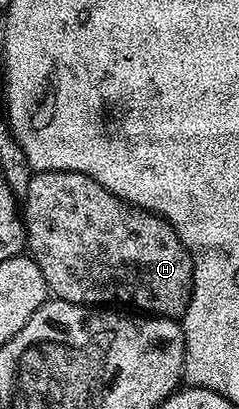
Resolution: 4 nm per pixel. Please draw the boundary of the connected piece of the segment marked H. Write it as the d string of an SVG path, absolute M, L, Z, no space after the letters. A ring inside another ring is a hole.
M34 173L28 183L28 193L24 204L21 206L20 217L24 222L26 230L29 256L33 257L34 262L40 267L40 271L46 280L47 290L57 300L67 301L73 305L89 305L91 307L110 307L113 305L126 307L122 305L131 305L132 308L139 309L137 311L139 314L151 317L172 317L178 319L185 313L190 302L190 294L195 292L194 264L184 247L184 243L180 243L174 228L158 214L150 213L146 209L137 209L136 206L129 205L128 202L120 200L116 195L112 195L112 191L100 187L100 183L88 179L88 175L80 175L79 173Z

